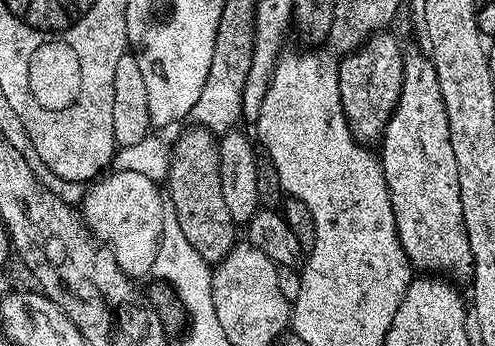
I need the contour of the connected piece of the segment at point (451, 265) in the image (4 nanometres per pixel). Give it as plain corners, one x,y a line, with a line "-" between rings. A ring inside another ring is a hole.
409,51
404,57
404,77
400,97
394,114
386,126
382,143
379,145
378,163
384,169
386,186
396,219
396,229
400,231
402,250
408,255
408,263
413,269
424,274
448,274
471,277
472,251
468,235
464,229
462,214
462,194
458,186
458,162
454,162
454,150
450,147
450,122
446,106
442,102
442,90
438,86
438,74
427,55
419,56

